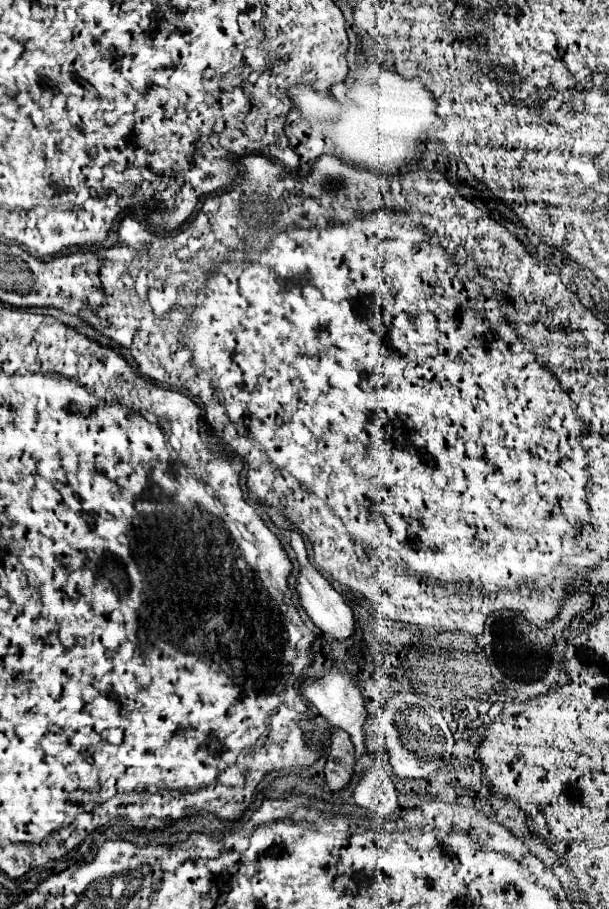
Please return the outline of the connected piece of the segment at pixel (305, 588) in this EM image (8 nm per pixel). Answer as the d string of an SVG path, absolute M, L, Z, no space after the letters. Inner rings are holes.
M290 531L290 545L296 551L296 559L298 559L298 565L300 565L300 575L298 575L298 585L296 585L296 591L300 595L300 605L304 607L304 611L308 613L308 617L314 621L314 625L320 631L330 633L330 635L334 635L340 641L346 639L346 637L350 637L354 633L354 617L352 617L350 607L346 605L346 601L342 599L342 595L310 563L304 539L302 539L302 535L298 531Z

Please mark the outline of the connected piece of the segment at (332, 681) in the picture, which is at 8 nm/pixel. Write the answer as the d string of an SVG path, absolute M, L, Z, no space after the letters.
M332 663L330 667L326 667L316 679L310 679L310 677L308 677L308 679L300 685L300 691L302 691L302 695L316 707L318 715L322 715L324 719L328 719L330 725L340 727L340 729L344 729L344 731L350 735L350 739L352 739L352 743L354 743L356 755L362 755L362 753L366 751L362 725L364 725L368 713L366 713L362 695L360 695L360 691L358 691L358 687L354 685L354 681L352 681L348 675L344 675L344 673L336 667L336 663Z

